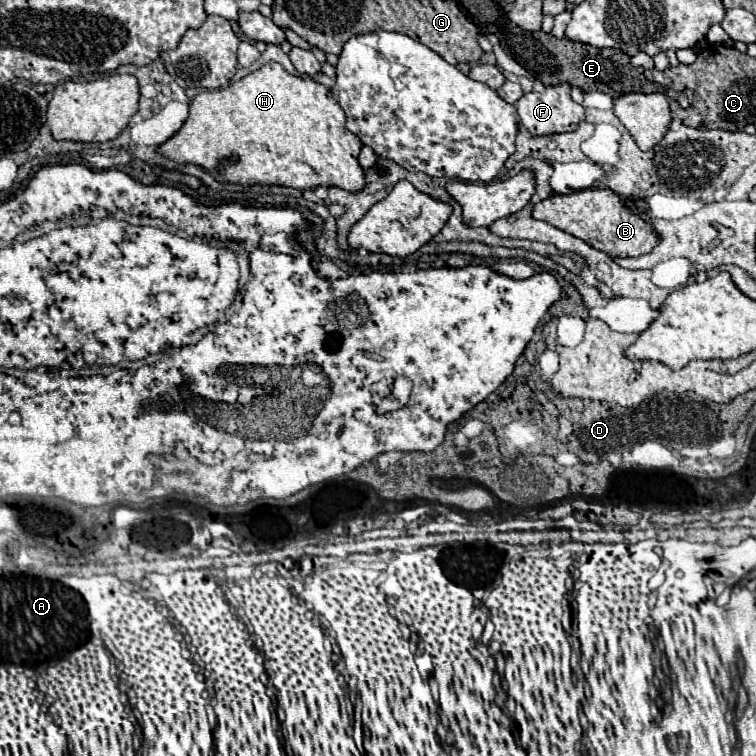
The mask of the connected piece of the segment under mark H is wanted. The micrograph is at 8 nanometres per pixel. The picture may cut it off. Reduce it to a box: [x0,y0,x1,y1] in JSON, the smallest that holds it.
[160,64,366,192]

